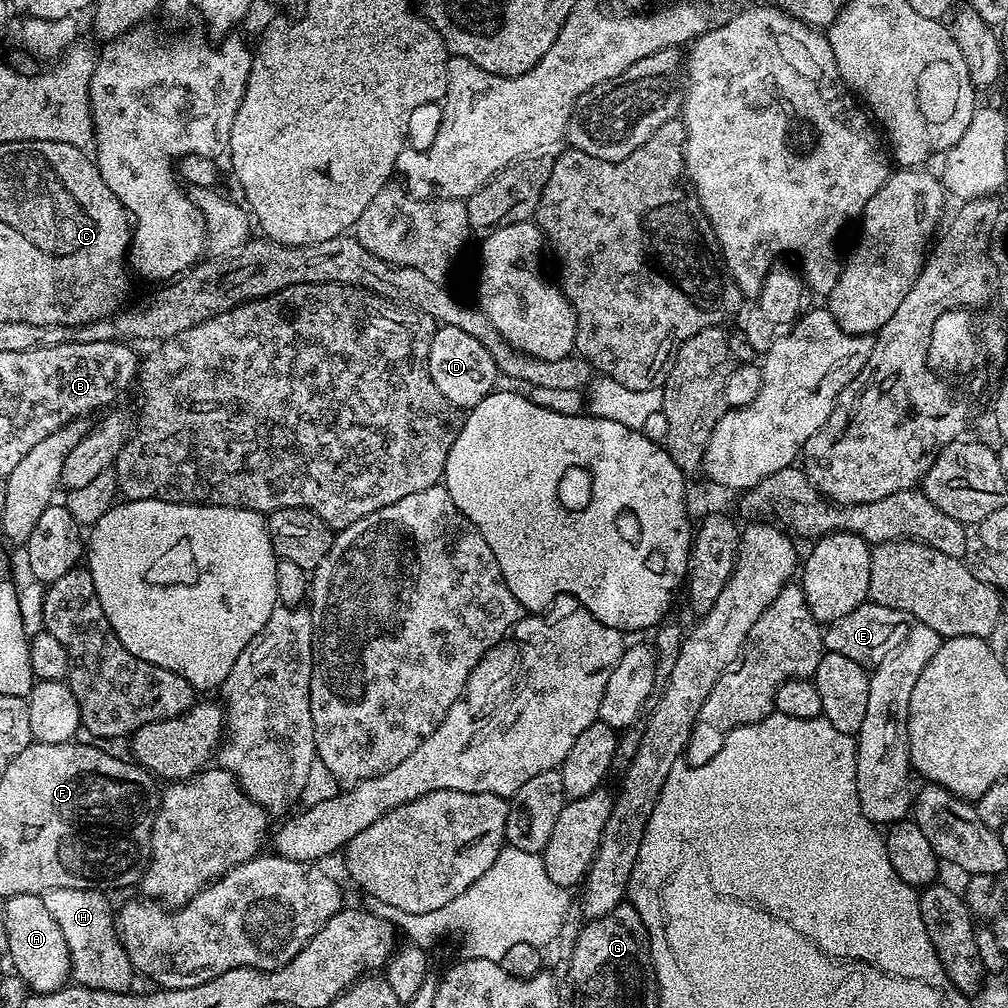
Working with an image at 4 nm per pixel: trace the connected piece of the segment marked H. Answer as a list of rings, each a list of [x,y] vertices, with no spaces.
[[[59,888],[43,893],[46,910],[62,929],[62,938],[70,950],[72,963],[71,979],[85,988],[101,988],[107,992],[118,992],[129,987],[134,969],[126,950],[116,935],[114,908],[108,905],[108,896],[94,890]]]

